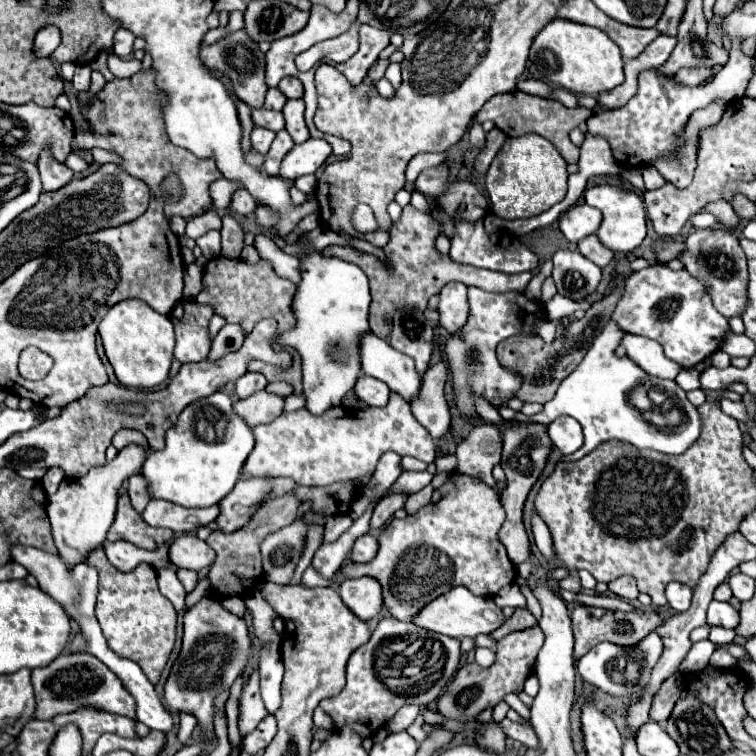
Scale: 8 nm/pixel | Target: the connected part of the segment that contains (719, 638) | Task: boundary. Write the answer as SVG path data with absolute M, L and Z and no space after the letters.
M713 626L711 632L709 632L709 640L715 642L715 644L729 644L729 642L733 642L733 638L735 638L735 632L725 630L721 626Z

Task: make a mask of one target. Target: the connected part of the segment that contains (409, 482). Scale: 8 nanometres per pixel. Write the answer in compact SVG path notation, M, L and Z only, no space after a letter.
M427 470L425 472L403 472L389 492L403 490L407 494L413 494L413 492L419 492L421 488L425 488L427 484L431 484L431 480L433 480L433 476Z

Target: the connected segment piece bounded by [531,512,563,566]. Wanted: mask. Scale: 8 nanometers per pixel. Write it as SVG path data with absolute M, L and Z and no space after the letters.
M533 512L531 516L531 528L533 528L533 536L535 536L535 544L541 550L541 554L547 558L547 562L555 564L555 566L563 566L561 562L555 560L555 552L553 552L553 542L551 542L551 532L547 528L547 524L543 522L543 518Z

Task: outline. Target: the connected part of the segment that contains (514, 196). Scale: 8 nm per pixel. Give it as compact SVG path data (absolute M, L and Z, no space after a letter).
M539 134L507 138L485 176L485 188L491 200L493 214L505 220L515 220L531 218L549 210L553 204L565 198L567 176L567 162L549 140L541 138Z

